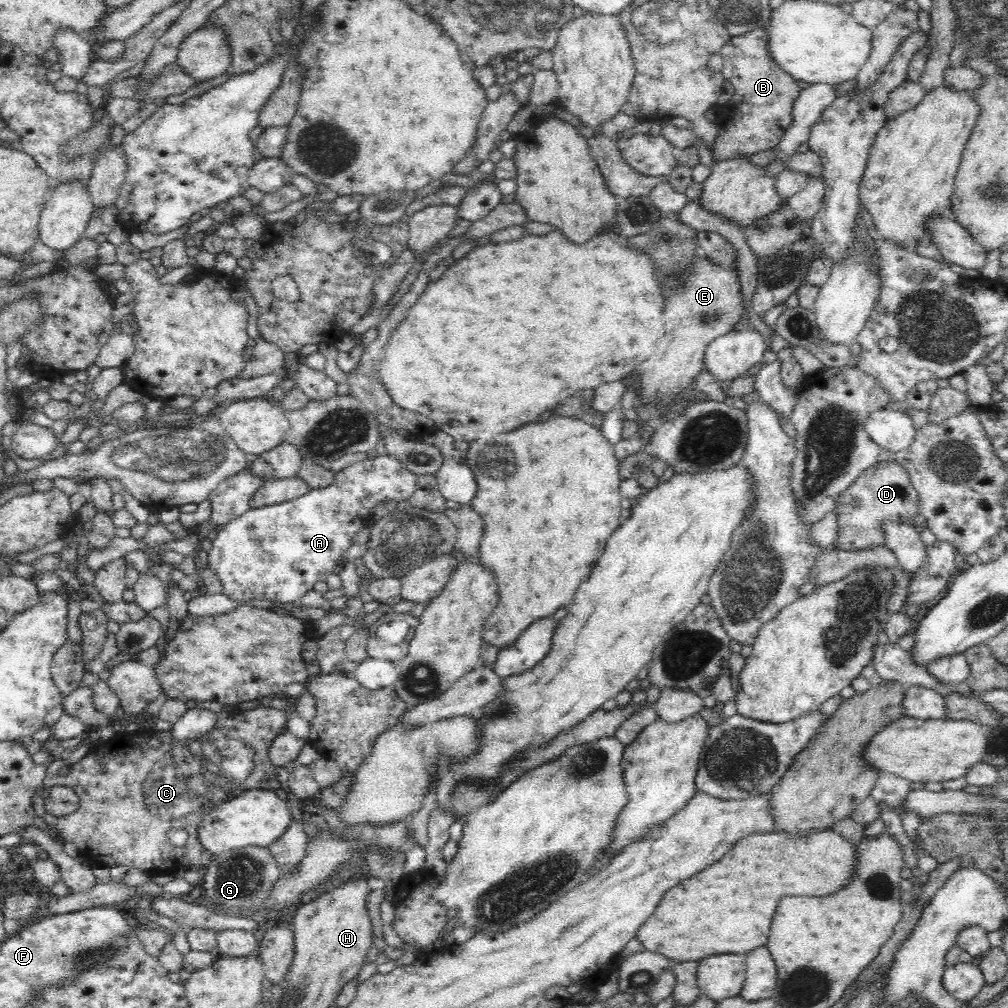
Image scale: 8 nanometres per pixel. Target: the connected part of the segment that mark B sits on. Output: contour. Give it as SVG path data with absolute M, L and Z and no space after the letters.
M760 27L731 37L720 49L719 55L724 61L721 73L735 91L727 103L714 108L714 123L718 129L713 148L714 160L742 158L774 148L792 122L793 106L801 88L791 74L776 64L768 43L768 28Z

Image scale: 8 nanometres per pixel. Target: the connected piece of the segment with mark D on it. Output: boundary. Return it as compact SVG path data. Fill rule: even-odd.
M893 460L870 466L835 501L839 529L832 548L845 551L884 545L879 528L882 520L907 522L918 516L918 493L910 483L908 472Z

